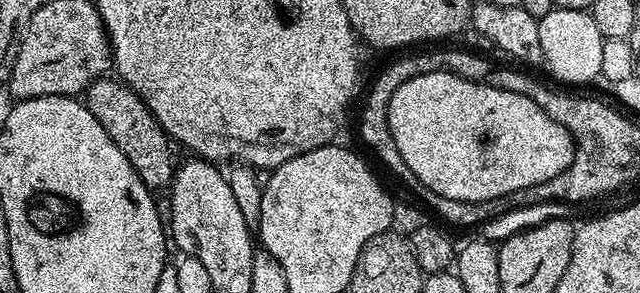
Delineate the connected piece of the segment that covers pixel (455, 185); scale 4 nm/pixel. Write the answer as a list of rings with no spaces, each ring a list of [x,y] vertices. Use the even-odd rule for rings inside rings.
[[[418,73],[415,77],[399,80],[399,86],[392,101],[388,103],[388,127],[391,128],[392,137],[396,141],[396,150],[400,151],[404,163],[412,169],[416,178],[424,187],[436,191],[436,195],[444,195],[444,199],[460,199],[461,201],[483,201],[484,199],[496,199],[508,195],[512,191],[520,191],[524,187],[539,185],[545,181],[556,179],[572,163],[574,158],[574,140],[570,138],[570,132],[556,119],[552,119],[532,99],[524,95],[516,95],[516,91],[500,91],[496,87],[481,81],[469,81],[463,77],[457,77],[455,73]]]

